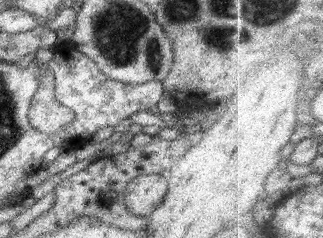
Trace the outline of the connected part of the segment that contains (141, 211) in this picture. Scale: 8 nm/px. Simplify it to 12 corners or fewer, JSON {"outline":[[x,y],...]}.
{"outline":[[161,174],[125,185],[125,208],[137,217],[162,203],[168,184]]}

